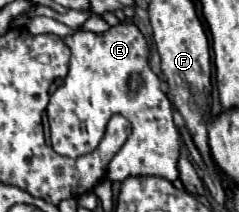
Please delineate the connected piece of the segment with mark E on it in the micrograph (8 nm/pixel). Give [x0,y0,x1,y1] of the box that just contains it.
[46,23,180,181]

